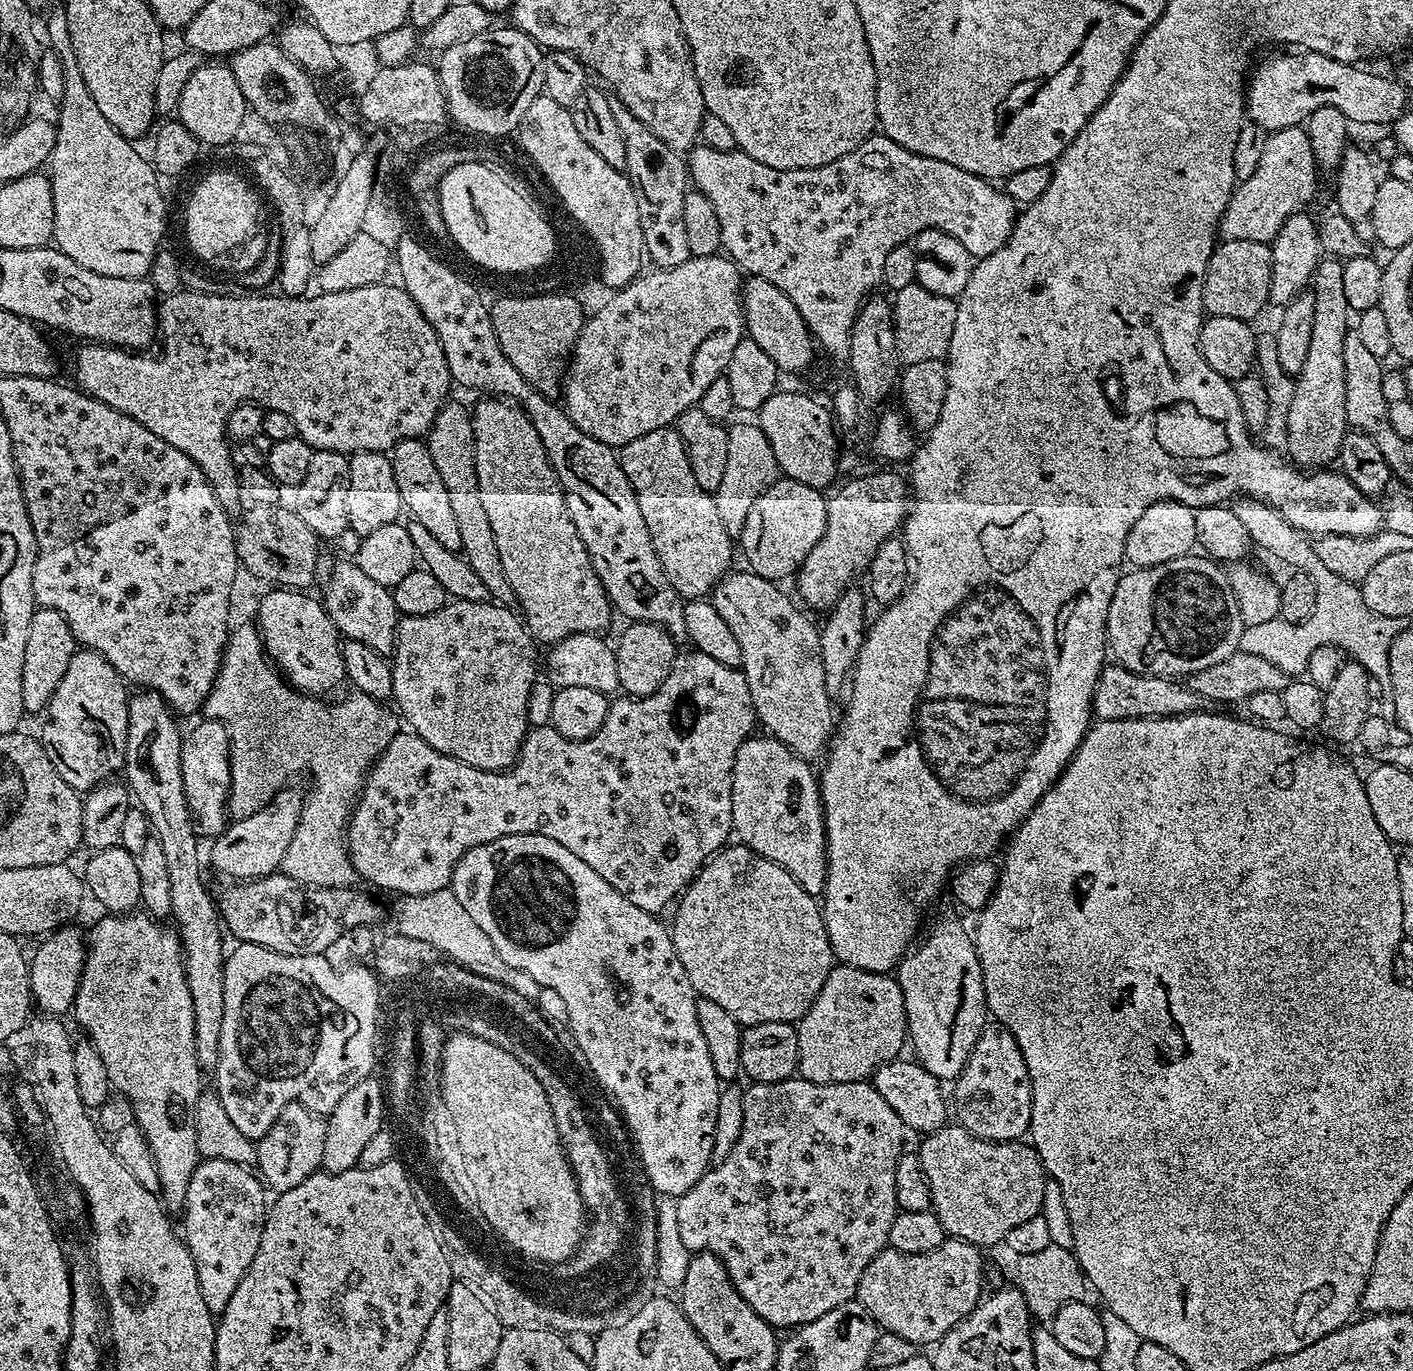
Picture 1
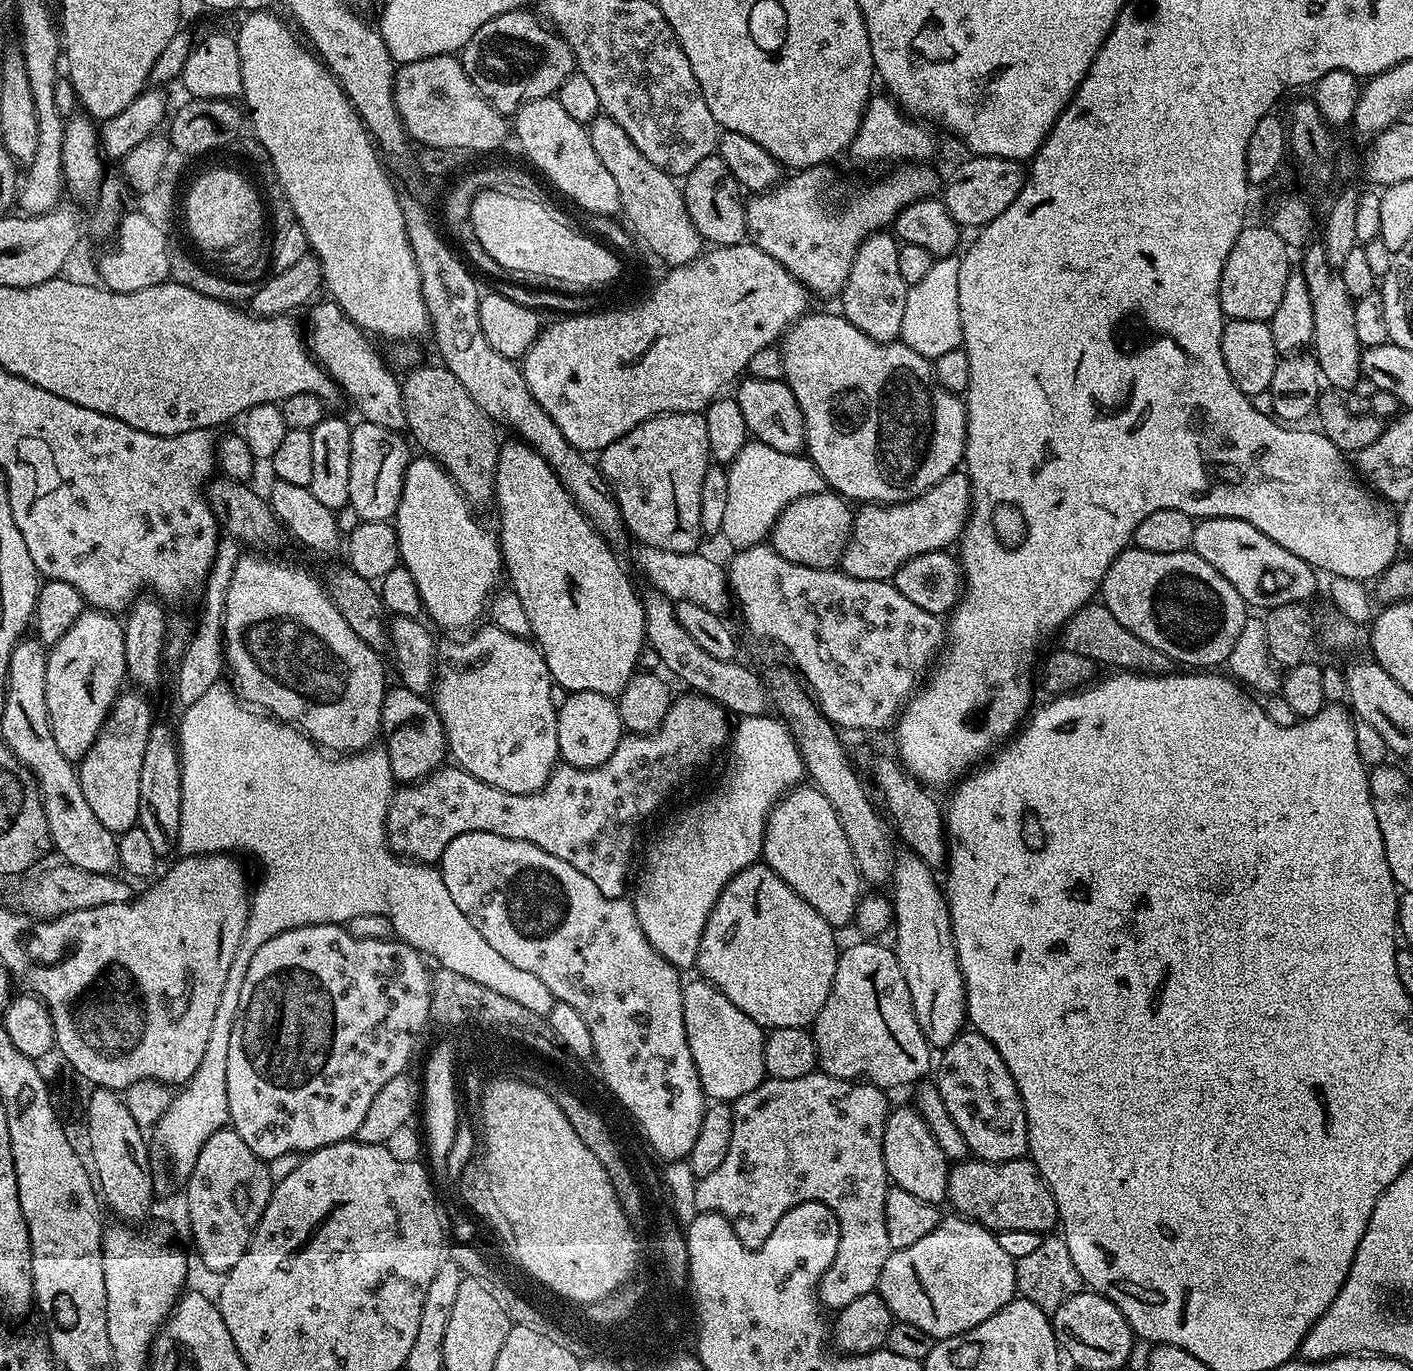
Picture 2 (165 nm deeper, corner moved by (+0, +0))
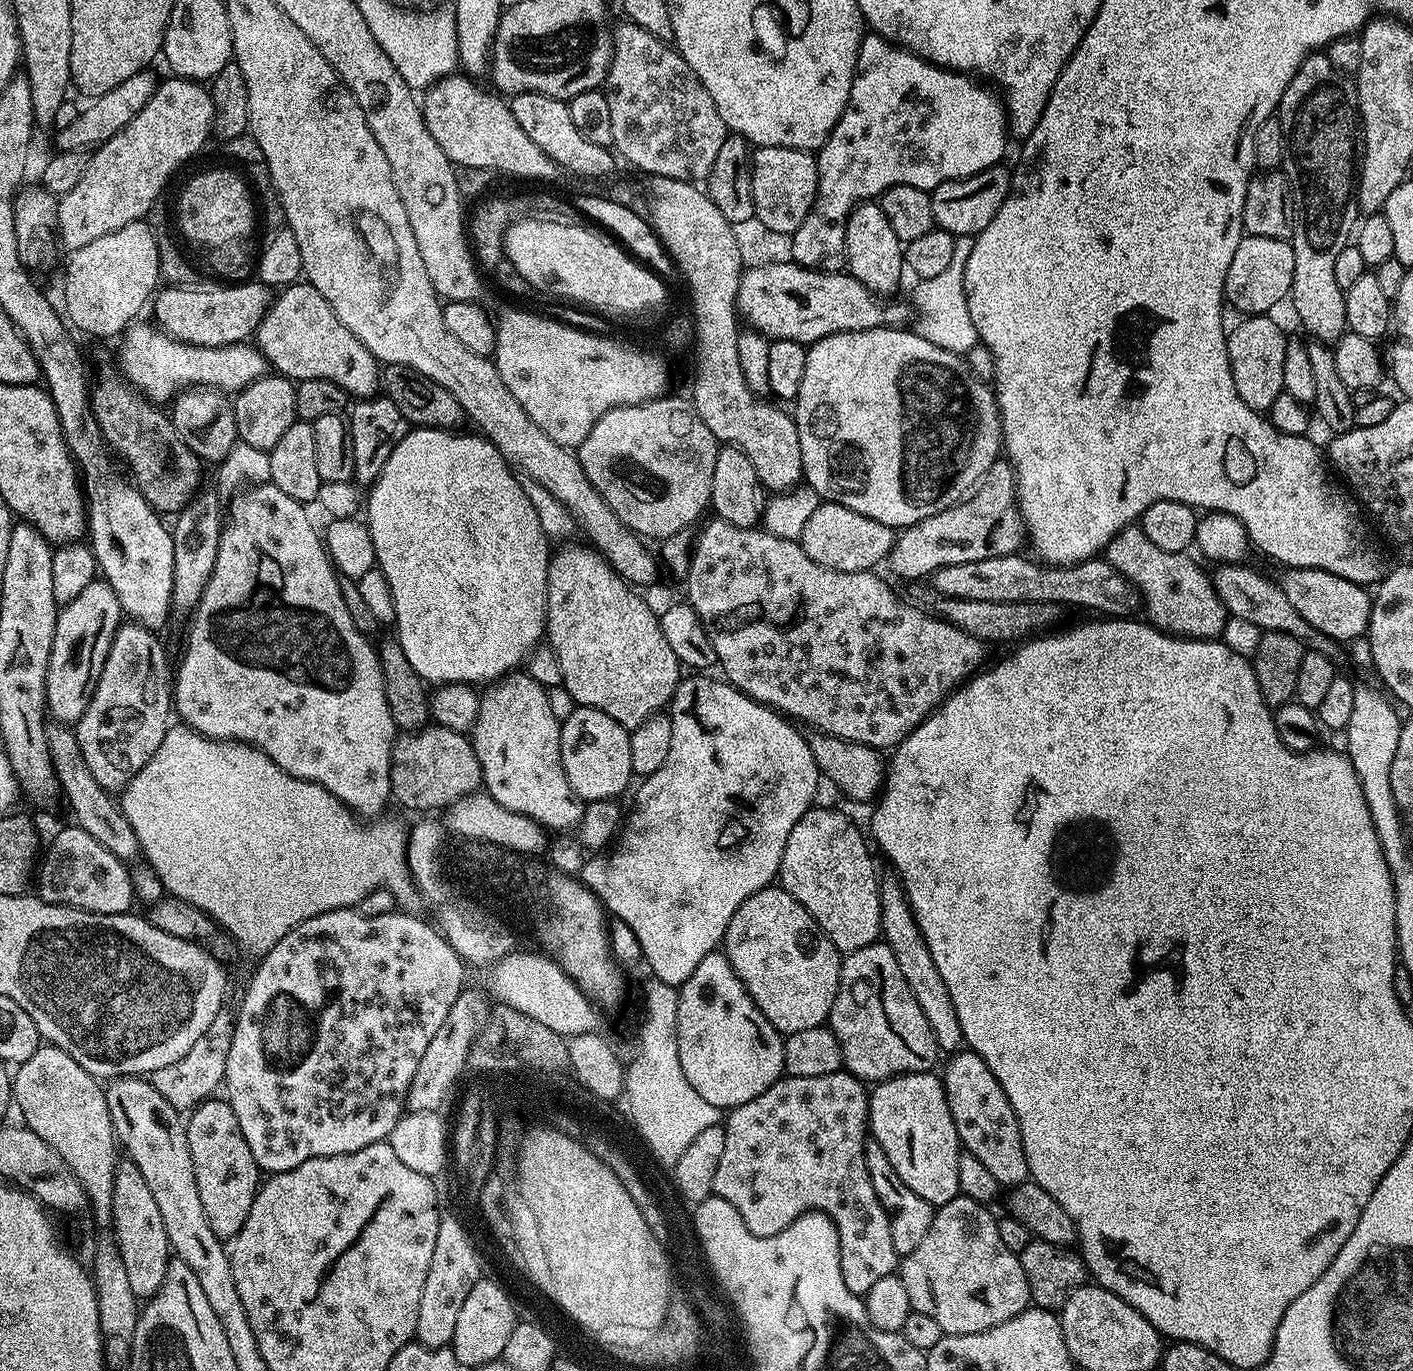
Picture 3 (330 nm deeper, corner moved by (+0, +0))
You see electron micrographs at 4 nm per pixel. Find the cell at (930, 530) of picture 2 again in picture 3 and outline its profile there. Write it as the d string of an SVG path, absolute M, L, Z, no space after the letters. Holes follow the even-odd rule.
M1001 458L986 473L978 487L960 503L934 514L930 518L922 518L922 522L912 524L903 529L895 537L890 565L896 576L904 580L920 580L931 577L933 572L946 566L958 566L966 562L982 562L986 558L999 556L1015 556L1026 544L1026 525L1022 519L1017 495L1017 473L1015 467L1007 459Z

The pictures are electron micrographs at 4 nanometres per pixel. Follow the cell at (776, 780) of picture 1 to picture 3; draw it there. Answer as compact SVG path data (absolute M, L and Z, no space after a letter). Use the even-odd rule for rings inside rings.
M813 806L809 809L803 818L796 823L794 830L790 830L790 838L786 838L786 850L782 854L782 862L780 863L780 871L778 873L779 887L785 888L794 898L798 898L798 902L802 902L802 906L806 906L806 910L818 922L818 926L830 938L830 942L841 954L847 954L854 950L862 950L862 946L870 946L877 943L881 939L880 931L880 881L881 877L876 876L876 864L872 861L873 849L870 847L869 841L860 833L860 828L847 816L844 812L839 812L836 808L819 808Z

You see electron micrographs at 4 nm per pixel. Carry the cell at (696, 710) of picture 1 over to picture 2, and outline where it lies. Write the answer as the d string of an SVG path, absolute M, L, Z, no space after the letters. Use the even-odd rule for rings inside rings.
M684 694L688 696L677 695L672 701L670 710L666 714L666 718L661 722L659 728L655 728L653 732L643 734L625 734L621 736L618 746L614 750L614 754L610 754L610 758L606 758L606 762L602 762L602 766L594 766L593 768L575 768L566 763L552 769L552 773L548 775L548 781L543 788L539 788L536 792L530 794L510 794L506 790L498 790L494 786L490 786L486 782L482 782L478 778L474 778L470 773L465 772L459 766L441 766L435 772L431 772L429 776L423 780L417 780L415 784L406 784L395 789L392 797L392 803L388 805L388 817L386 818L386 826L388 827L388 847L396 853L397 856L411 858L421 864L435 865L439 861L440 856L446 850L446 846L454 838L458 838L458 834L466 834L467 832L489 832L490 834L502 834L502 838L514 838L522 842L530 842L534 846L538 846L542 850L546 850L546 854L554 854L558 858L562 858L562 862L570 862L570 866L574 866L574 870L582 870L582 874L586 874L586 878L590 878L590 882L594 882L594 886L598 886L598 890L602 890L602 894L606 894L610 898L621 898L625 895L624 887L629 887L630 876L628 880L628 867L632 864L632 843L636 840L635 828L671 794L676 788L679 780L684 780L691 774L695 768L700 768L708 759L711 758L712 752L716 752L720 747L723 749L730 740L730 721L729 713L724 711L723 706L715 704L710 698L699 694Z

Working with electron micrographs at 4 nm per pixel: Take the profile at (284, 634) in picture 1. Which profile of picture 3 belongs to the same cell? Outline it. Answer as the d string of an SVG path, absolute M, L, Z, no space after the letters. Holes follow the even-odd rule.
M257 483L255 486L248 486L243 489L232 500L230 509L230 519L225 523L218 542L218 558L214 562L214 570L210 574L210 582L206 586L206 590L202 594L202 598L196 604L195 611L191 613L190 619L187 621L188 637L184 640L184 657L180 660L180 669L175 669L174 672L174 712L178 717L181 716L183 723L187 727L192 728L196 732L202 733L203 736L209 736L212 740L238 740L241 744L252 744L256 748L261 748L264 753L273 760L278 767L286 770L291 776L297 776L300 780L309 780L315 784L321 784L326 790L330 790L330 794L334 794L334 798L338 798L347 808L352 809L357 816L361 818L376 818L381 815L380 812L387 806L388 800L392 796L392 783L390 782L390 770L392 769L392 747L396 745L396 738L398 729L394 718L388 709L386 702L386 690L384 689L384 679L382 678L382 670L380 669L380 658L374 644L371 644L369 637L360 632L358 626L354 624L350 618L350 612L343 602L342 590L340 589L340 579L335 568L332 566L332 559L328 557L328 549L324 547L324 542L321 533L316 532L316 528L312 525L312 520L308 517L308 512L301 501L290 498L290 494L285 494L284 491L278 490L278 486L274 483Z

